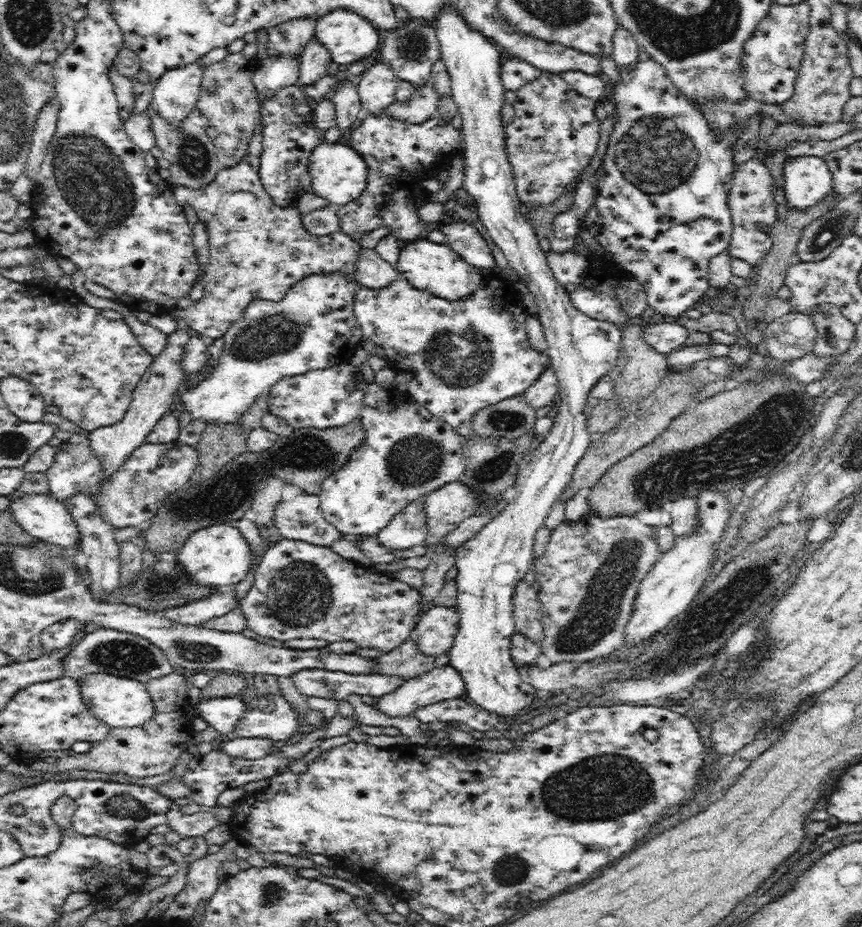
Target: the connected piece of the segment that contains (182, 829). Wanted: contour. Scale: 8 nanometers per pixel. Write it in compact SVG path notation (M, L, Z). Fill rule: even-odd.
M203 808L196 814L184 814L181 810L170 809L166 823L183 837L192 838L204 836L210 830L214 830L220 824L226 824L227 822L220 818L213 809Z

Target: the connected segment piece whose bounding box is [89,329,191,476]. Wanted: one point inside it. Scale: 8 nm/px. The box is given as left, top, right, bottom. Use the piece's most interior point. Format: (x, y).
(165, 377)

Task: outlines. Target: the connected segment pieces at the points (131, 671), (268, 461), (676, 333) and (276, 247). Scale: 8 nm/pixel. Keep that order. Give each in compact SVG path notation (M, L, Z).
M97 627L88 633L67 656L66 676L78 678L87 673L102 672L139 680L146 684L150 679L166 676L176 668L165 652L147 638L116 628Z
M360 416L342 427L291 431L288 438L278 437L277 442L267 450L260 453L242 452L216 470L210 478L192 481L185 488L167 494L160 500L154 517L140 527L139 536L134 541L142 553L150 552L158 558L162 552L174 552L174 548L183 544L191 532L216 525L233 525L251 511L255 487L264 472L276 474L306 493L318 494L324 479L340 472L353 459L354 452L365 446L366 427Z
M676 322L650 324L645 330L648 344L664 354L682 346L688 340L688 336L690 336L689 328Z
M267 57L262 59L254 66L252 74L252 84L254 94L258 97L258 116L252 128L250 138L246 142L246 152L239 157L236 164L221 167L216 172L215 180L200 187L190 188L183 185L173 186L172 193L176 200L181 204L188 204L195 210L199 220L207 227L209 232L209 256L208 262L201 276L203 281L204 294L200 300L191 302L184 308L174 308L168 315L172 319L182 318L192 331L202 334L205 338L220 338L226 329L240 314L250 300L262 299L278 301L286 288L295 281L302 280L314 272L348 272L350 276L355 276L357 264L360 259L361 246L358 241L342 234L338 229L331 229L330 232L317 234L310 232L303 223L298 208L293 205L282 206L276 204L270 193L265 189L260 176L261 156L263 153L263 126L261 114L263 104L269 101L276 92L284 90L286 86L297 84L298 64L300 59L290 57L274 58Z

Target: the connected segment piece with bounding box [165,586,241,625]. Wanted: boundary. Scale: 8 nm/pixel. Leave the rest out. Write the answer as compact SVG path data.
M235 586L214 589L208 596L186 602L182 606L172 606L165 612L172 620L200 625L202 620L222 616L231 610L239 608L241 600L236 596L234 590Z

